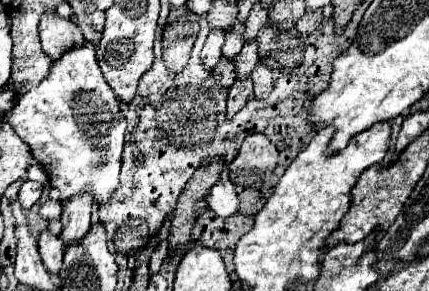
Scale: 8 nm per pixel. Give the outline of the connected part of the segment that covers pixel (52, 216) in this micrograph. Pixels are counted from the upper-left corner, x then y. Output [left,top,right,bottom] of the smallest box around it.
[40,200,62,220]

